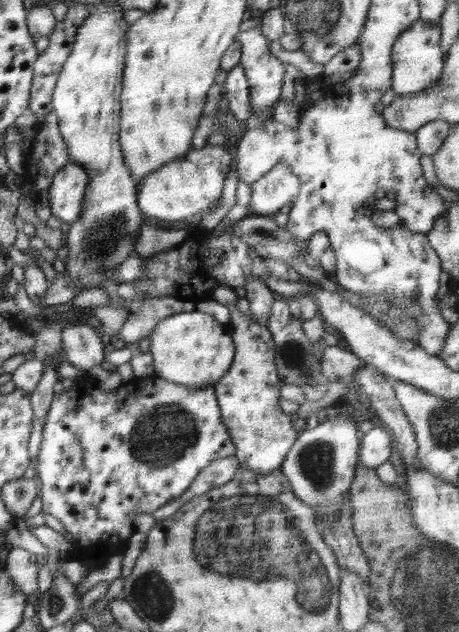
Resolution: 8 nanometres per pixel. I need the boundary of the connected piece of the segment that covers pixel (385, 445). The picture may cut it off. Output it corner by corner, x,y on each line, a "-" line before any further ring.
373,427
360,435
359,462
368,468
377,469
393,453
392,436
388,429

